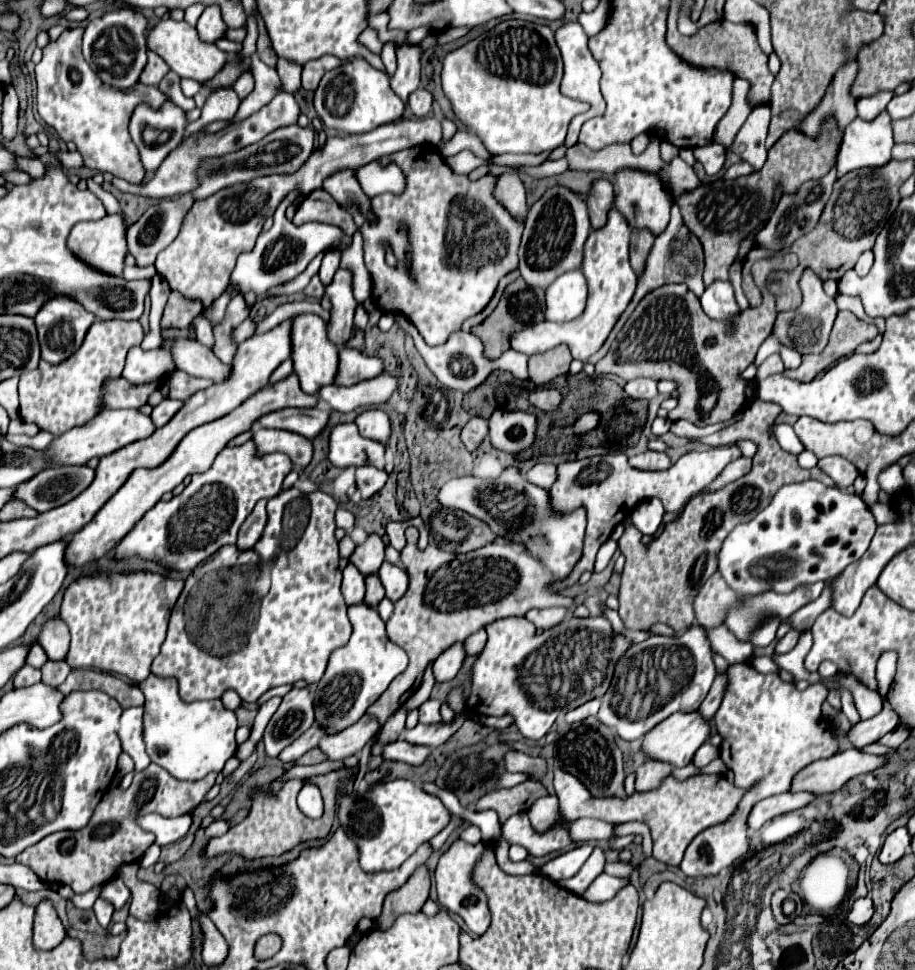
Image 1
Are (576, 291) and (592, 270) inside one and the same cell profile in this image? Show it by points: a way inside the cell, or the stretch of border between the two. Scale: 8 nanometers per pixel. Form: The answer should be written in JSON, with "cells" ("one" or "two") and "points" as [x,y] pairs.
{"cells":"two","points":[[546,319],[563,323],[574,320],[583,313],[583,310],[586,308],[588,290],[586,278],[583,276],[580,268]]}

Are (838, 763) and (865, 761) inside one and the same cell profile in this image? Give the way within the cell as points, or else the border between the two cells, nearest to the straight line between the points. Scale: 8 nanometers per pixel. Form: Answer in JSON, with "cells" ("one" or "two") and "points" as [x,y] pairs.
{"cells":"one","points":[[851,763]]}

